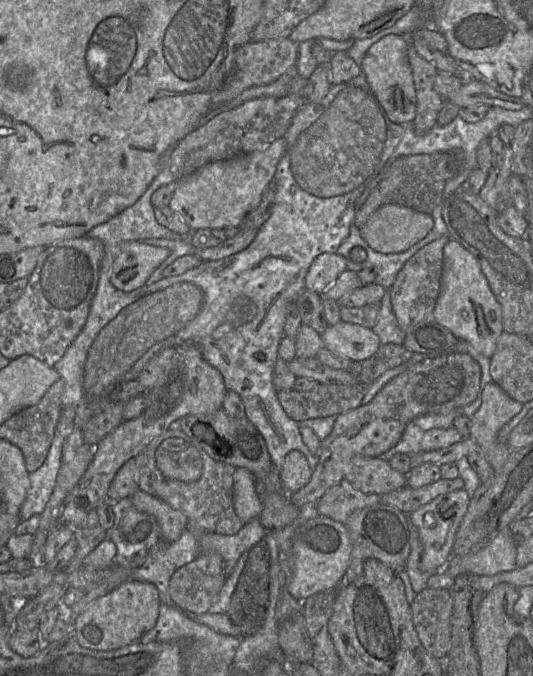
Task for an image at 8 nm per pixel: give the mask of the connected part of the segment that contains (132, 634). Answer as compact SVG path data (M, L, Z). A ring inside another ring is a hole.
M129 579L111 592L93 601L73 620L73 633L80 646L97 651L111 651L137 642L156 624L160 606L155 585Z

